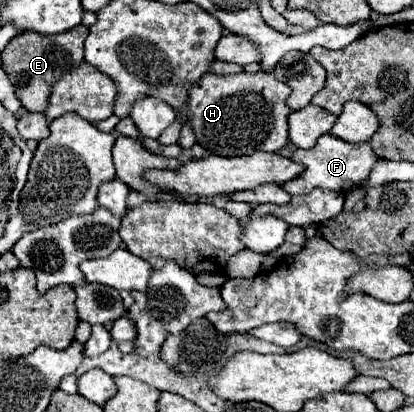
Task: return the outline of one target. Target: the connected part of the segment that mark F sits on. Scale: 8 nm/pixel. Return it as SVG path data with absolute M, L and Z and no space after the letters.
M324 134L314 148L310 150L296 150L292 155L292 160L304 165L304 172L282 184L282 190L288 192L290 196L294 194L308 194L312 192L314 188L326 188L326 190L336 190L336 192L348 192L356 186L360 186L360 182L364 178L368 178L374 162L378 160L374 150L370 148L368 142L364 144L356 144L356 146L350 146L348 142L332 136L332 134Z

